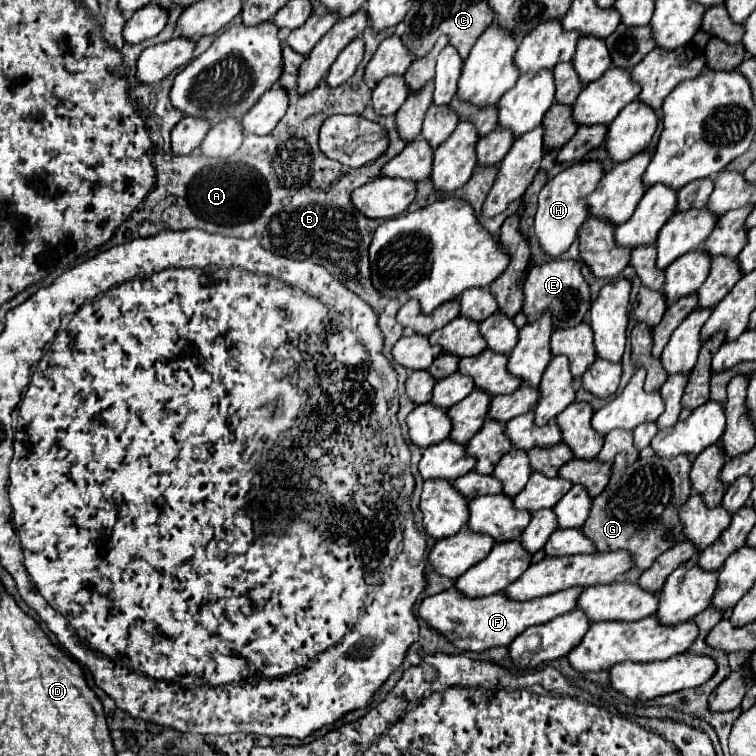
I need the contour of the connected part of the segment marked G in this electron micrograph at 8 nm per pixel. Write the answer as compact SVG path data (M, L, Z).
M618 454L612 464L610 482L604 492L592 500L590 516L582 526L584 536L594 542L596 552L626 550L632 554L632 566L646 570L662 552L682 542L684 536L676 510L690 496L690 466L688 456L672 460L650 456L638 458L636 464L628 468L624 454Z

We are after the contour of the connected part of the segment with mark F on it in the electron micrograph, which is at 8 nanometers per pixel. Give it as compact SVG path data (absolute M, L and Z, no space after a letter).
M450 588L440 594L424 598L418 606L418 616L432 630L436 630L448 642L452 642L458 650L484 652L488 648L508 646L528 626L544 624L570 612L572 606L576 606L576 594L580 594L580 590L564 590L564 594L550 594L528 602L512 602L504 596L504 592L484 598L466 598L458 590Z

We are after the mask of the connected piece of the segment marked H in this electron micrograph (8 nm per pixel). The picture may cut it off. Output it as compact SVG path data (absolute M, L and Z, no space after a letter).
M580 162L562 170L556 178L548 180L546 186L538 194L538 212L534 216L534 234L540 244L540 250L546 256L558 258L564 254L570 244L576 240L576 232L580 224L588 218L588 210L584 210L586 196L598 186L602 178L602 166L598 162Z

